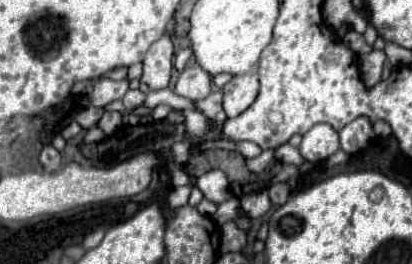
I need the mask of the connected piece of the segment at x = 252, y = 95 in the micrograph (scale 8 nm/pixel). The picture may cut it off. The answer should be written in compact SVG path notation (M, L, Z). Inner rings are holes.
M248 72L234 76L232 82L224 86L224 112L228 118L240 116L258 96L258 74Z

